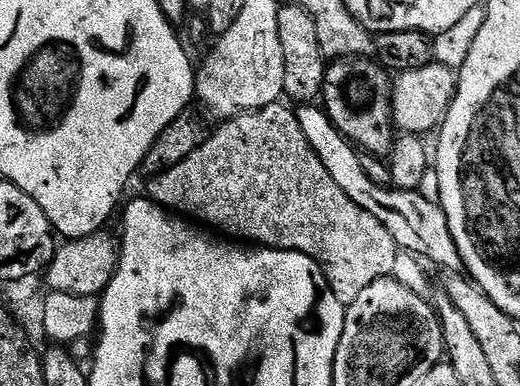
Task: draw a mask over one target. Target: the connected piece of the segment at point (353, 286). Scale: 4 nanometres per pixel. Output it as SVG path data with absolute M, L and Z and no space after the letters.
M277 102L266 105L260 110L251 110L246 114L238 114L234 118L223 121L219 125L221 127L211 137L209 135L196 152L192 152L192 155L188 156L186 160L182 160L180 164L176 164L175 168L170 168L168 172L153 175L147 181L149 183L146 186L145 193L159 206L194 219L199 223L204 222L203 225L209 226L208 224L210 224L211 229L217 230L216 228L218 228L227 237L249 242L265 249L292 250L309 256L324 272L326 283L332 288L333 295L336 296L342 306L347 307L360 296L360 293L364 292L365 288L368 288L369 284L375 283L378 279L389 277L392 272L393 262L396 261L399 252L398 245L395 244L388 230L374 216L365 213L358 204L353 203L341 191L340 186L336 184L336 180L329 175L328 168L325 168L319 156L316 155L315 149L308 142L308 138L304 136L297 113L291 107L288 107L290 110L283 104L285 103Z

